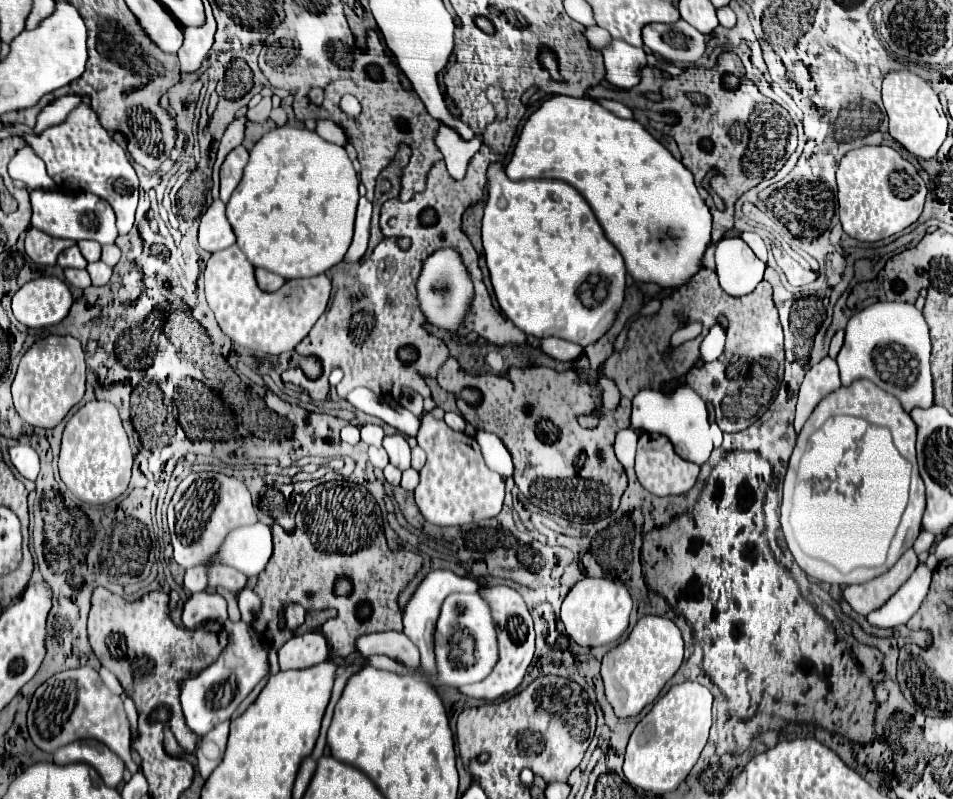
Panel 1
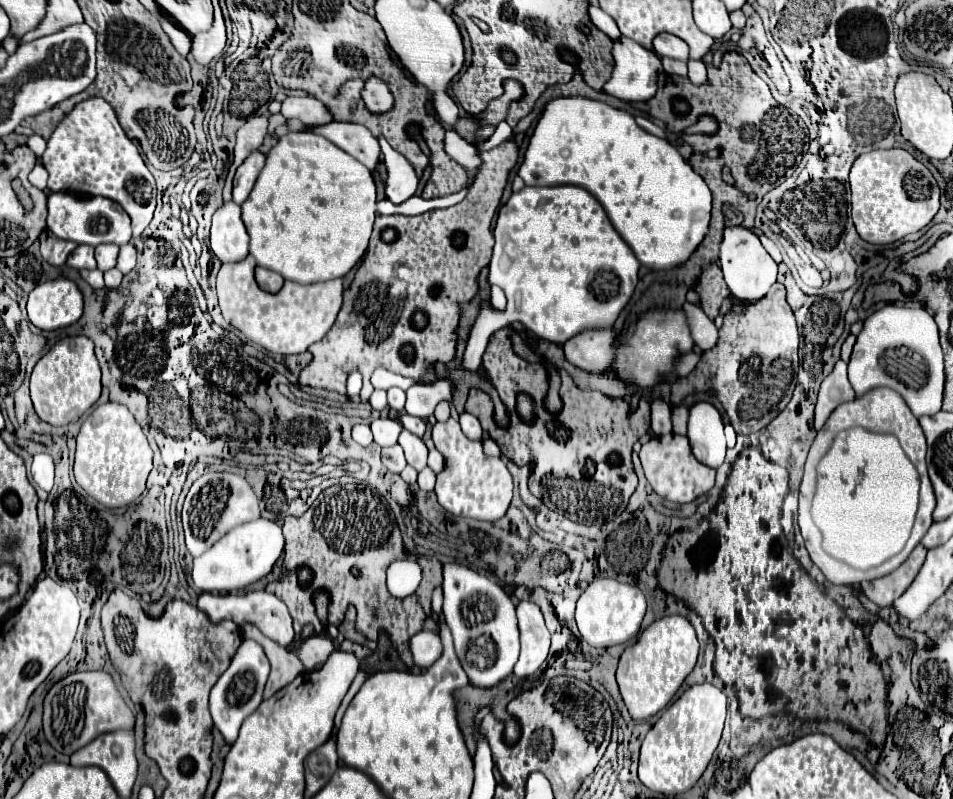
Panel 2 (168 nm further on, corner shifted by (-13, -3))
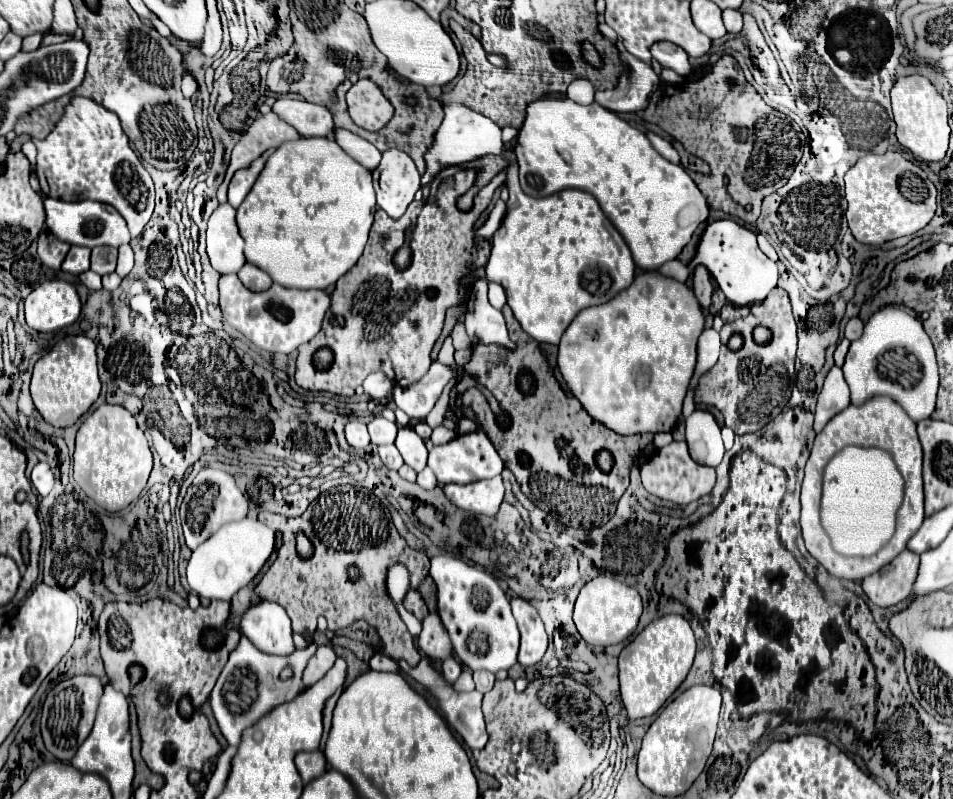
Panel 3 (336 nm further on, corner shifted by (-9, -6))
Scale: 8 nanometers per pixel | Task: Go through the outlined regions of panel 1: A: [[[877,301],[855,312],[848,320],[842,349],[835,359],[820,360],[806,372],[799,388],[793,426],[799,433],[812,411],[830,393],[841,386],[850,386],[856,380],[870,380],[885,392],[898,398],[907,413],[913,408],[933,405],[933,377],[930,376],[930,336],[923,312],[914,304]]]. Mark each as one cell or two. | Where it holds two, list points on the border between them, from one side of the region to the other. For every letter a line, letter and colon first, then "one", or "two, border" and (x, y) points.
A: two, border (835, 358), (838, 372), (841, 385)

